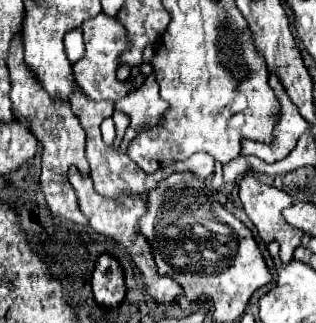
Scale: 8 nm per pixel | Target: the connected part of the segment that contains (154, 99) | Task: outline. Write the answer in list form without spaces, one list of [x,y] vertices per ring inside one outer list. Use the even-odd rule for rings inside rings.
[[[146,78],[144,86],[138,88],[136,92],[128,94],[126,98],[118,100],[116,108],[122,110],[122,112],[126,112],[130,116],[130,126],[128,126],[128,130],[124,134],[122,144],[120,144],[120,148],[126,150],[128,144],[130,144],[130,140],[136,134],[140,134],[140,132],[156,126],[162,120],[162,114],[166,112],[168,104],[158,94],[156,78]]]

